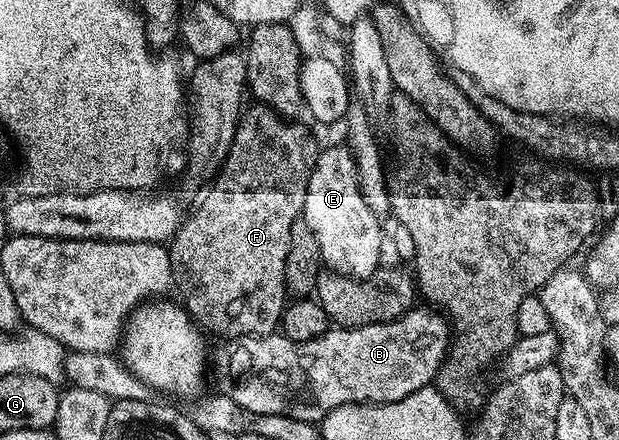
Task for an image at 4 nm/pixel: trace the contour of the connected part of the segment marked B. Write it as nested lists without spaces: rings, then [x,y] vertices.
[[[412,308],[407,313],[402,314],[397,320],[386,322],[385,324],[369,324],[368,326],[358,326],[352,330],[342,328],[329,328],[321,336],[317,336],[313,340],[305,340],[304,342],[294,342],[289,340],[283,333],[276,332],[274,334],[260,334],[253,338],[237,338],[230,345],[223,344],[219,351],[213,354],[213,378],[215,374],[215,382],[218,393],[226,395],[237,403],[241,408],[245,408],[254,414],[272,414],[273,416],[289,416],[293,420],[305,420],[306,422],[322,423],[324,416],[329,412],[333,412],[342,406],[357,406],[366,404],[369,406],[380,406],[382,402],[396,402],[397,400],[405,400],[405,396],[413,396],[413,392],[417,392],[421,388],[432,385],[435,380],[435,373],[441,368],[443,359],[447,356],[449,343],[453,337],[449,322],[442,313],[436,312],[431,308],[423,308],[427,310],[419,310],[420,308]]]

